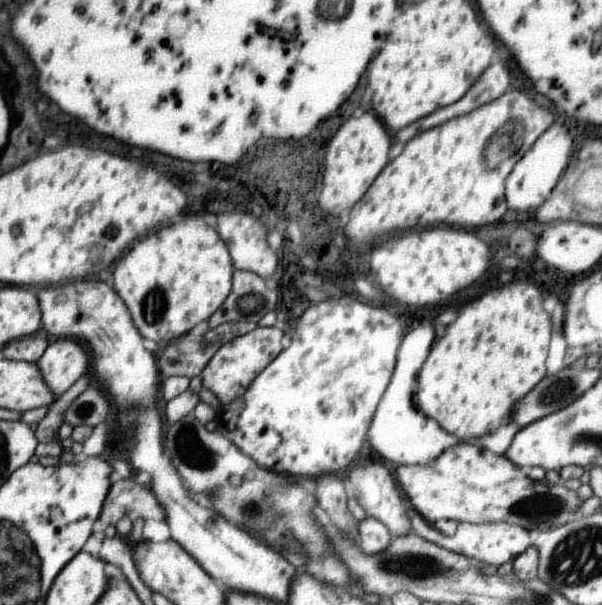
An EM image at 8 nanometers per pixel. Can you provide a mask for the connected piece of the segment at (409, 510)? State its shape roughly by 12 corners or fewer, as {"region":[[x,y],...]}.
{"region":[[406,505],[413,534],[479,566],[496,569],[530,547],[526,528],[457,523],[454,535],[429,527]]}

